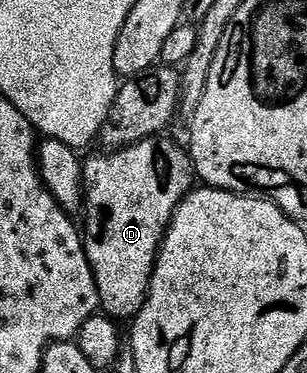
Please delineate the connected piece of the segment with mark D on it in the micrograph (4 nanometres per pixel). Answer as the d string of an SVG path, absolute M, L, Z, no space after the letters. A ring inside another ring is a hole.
M168 137L144 139L133 147L92 155L82 163L84 252L96 278L103 314L117 321L131 320L147 301L164 234L176 206L193 190L197 178L191 154L164 138Z

